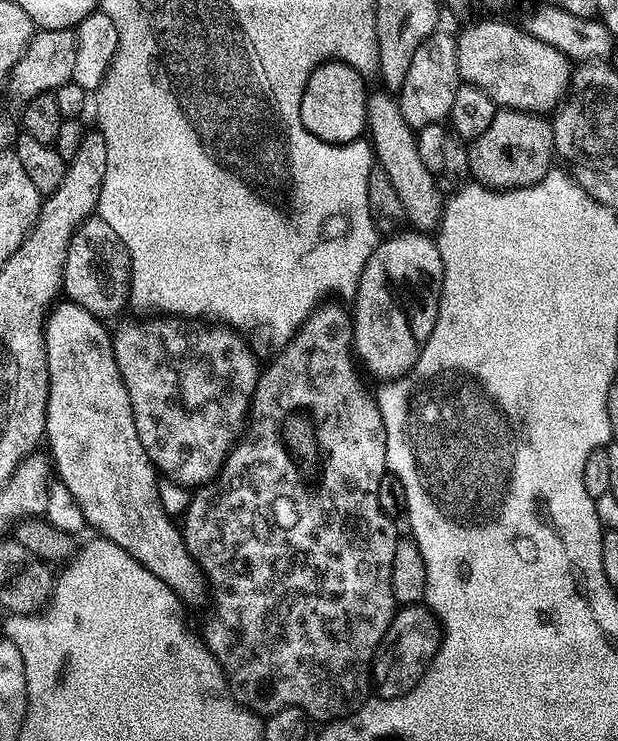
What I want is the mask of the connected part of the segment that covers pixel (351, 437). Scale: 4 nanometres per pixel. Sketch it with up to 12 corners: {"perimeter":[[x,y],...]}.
{"perimeter":[[321,302],[184,512],[232,699],[366,699],[377,397]]}

